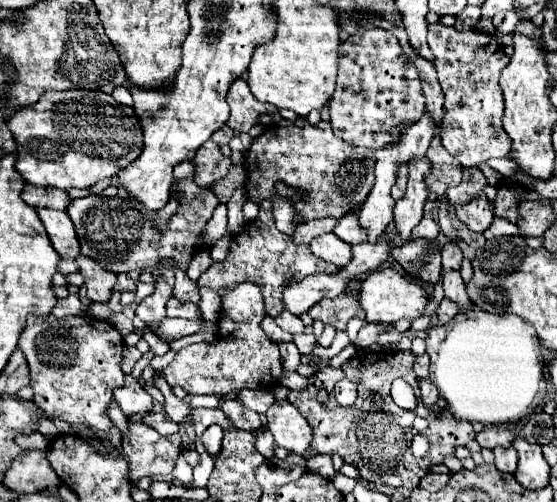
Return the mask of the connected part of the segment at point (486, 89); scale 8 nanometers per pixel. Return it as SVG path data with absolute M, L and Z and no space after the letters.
M440 22L430 24L428 44L436 56L438 80L444 90L446 116L442 122L444 148L466 168L478 168L490 158L504 158L510 152L510 138L502 128L502 90L498 84L500 72L510 62L504 46L494 34L478 34L478 30L456 30Z

